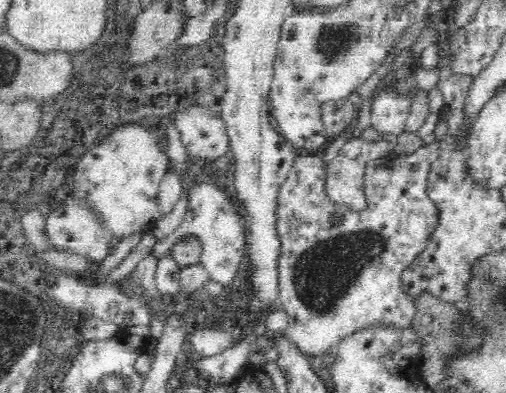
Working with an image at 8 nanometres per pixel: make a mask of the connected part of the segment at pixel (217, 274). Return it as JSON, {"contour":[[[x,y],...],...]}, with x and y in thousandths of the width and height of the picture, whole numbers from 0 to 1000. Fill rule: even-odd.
{"contour":[[[389,458],[366,478],[368,550],[342,593],[326,601],[302,626],[300,651],[310,659],[338,646],[338,634],[360,611],[360,606],[387,606],[395,621],[393,669],[413,700],[419,715],[437,720],[449,730],[466,707],[472,674],[484,656],[484,578],[482,552],[466,542],[455,499],[433,481],[423,481],[415,461]]]}

